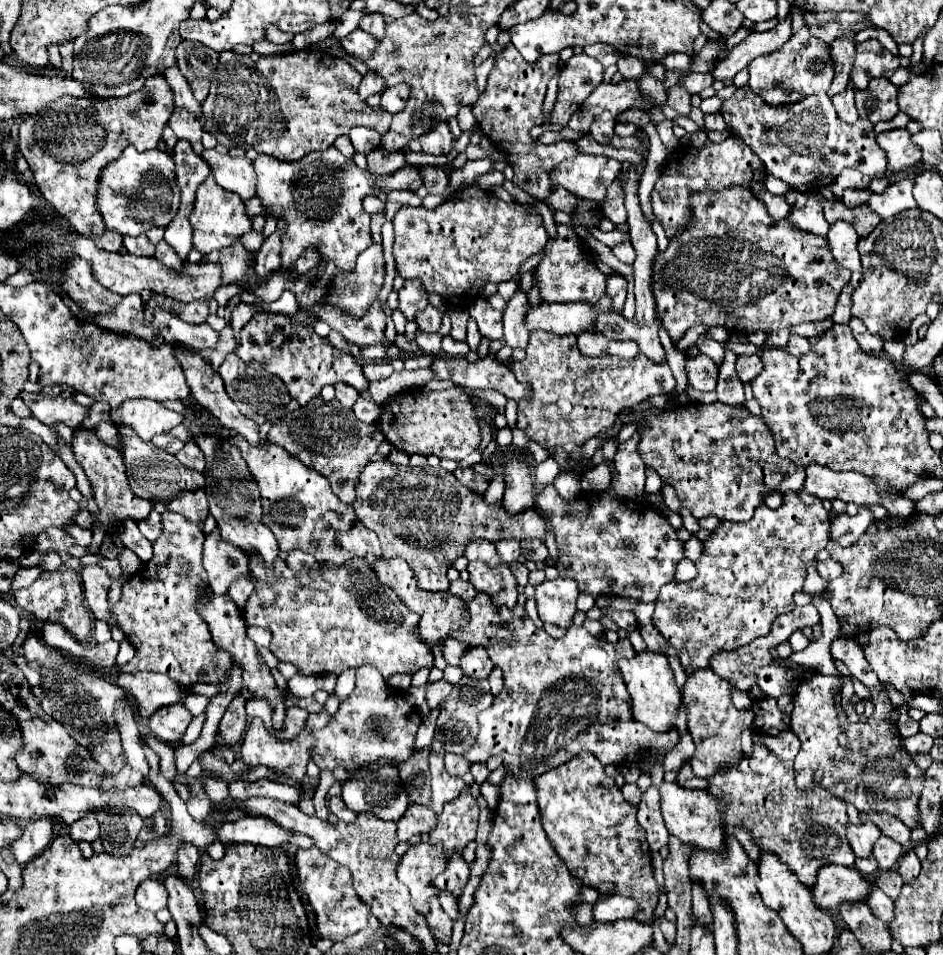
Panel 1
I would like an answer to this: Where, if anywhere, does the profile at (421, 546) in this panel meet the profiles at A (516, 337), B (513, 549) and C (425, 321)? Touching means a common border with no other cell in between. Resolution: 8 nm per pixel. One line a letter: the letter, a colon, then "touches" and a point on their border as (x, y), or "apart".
A: apart
B: touches (508, 538)
C: apart

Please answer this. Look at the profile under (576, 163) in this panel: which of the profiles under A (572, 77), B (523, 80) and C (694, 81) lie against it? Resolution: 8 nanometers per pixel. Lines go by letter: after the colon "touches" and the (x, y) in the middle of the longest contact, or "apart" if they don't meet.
A: apart
B: touches (560, 185)
C: apart

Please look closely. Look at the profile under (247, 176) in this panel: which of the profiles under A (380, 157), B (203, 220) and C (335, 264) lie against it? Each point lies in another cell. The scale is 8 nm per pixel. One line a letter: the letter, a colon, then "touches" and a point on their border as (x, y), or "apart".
A: apart
B: touches (224, 189)
C: touches (256, 177)

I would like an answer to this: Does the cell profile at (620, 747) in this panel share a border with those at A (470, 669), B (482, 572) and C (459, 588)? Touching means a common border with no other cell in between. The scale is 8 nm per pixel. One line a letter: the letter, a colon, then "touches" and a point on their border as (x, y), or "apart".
A: touches (486, 652)
B: touches (495, 604)
C: touches (473, 598)

